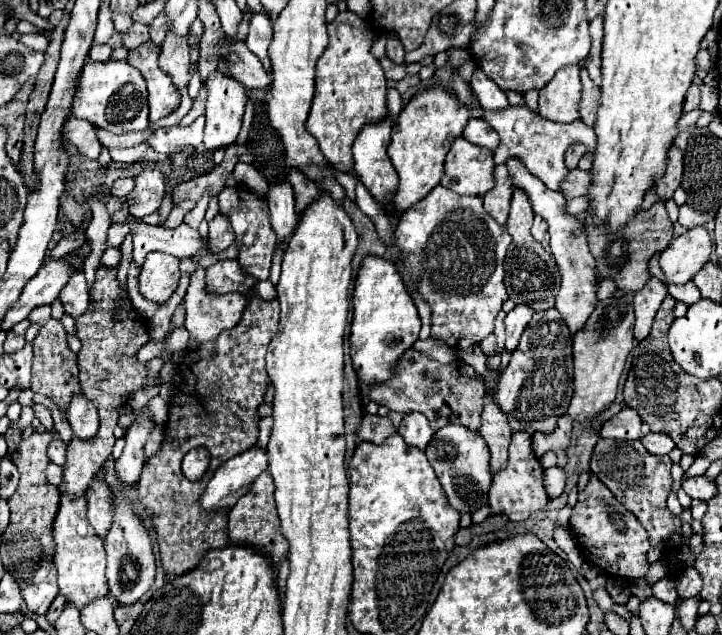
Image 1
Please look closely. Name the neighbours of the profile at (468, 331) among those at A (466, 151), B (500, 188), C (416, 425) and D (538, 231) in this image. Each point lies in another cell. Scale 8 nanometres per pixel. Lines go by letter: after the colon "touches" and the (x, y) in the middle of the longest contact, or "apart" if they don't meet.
A: touches (458, 192)
B: touches (490, 214)
C: apart
D: apart

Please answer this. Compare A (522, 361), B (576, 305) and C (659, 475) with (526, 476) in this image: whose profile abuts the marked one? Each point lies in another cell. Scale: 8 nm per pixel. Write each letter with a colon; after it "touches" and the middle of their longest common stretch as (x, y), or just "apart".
A: touches (523, 430)
B: apart
C: apart

